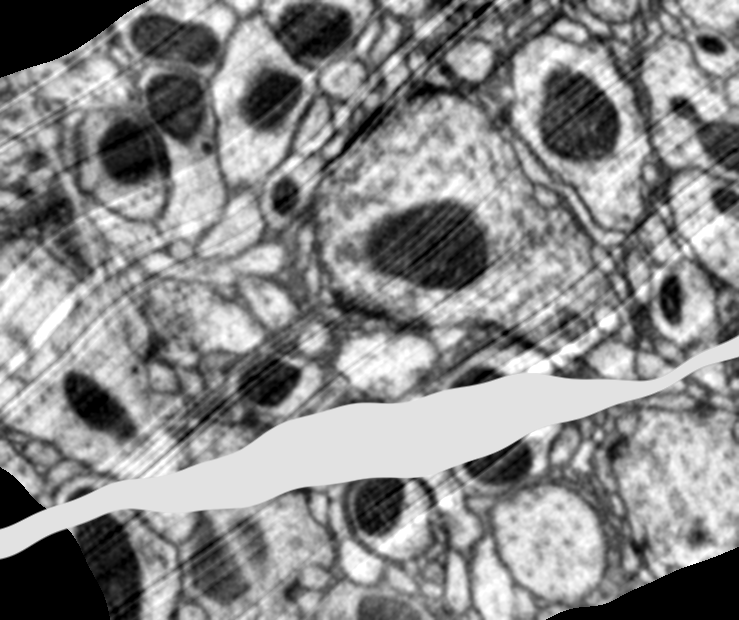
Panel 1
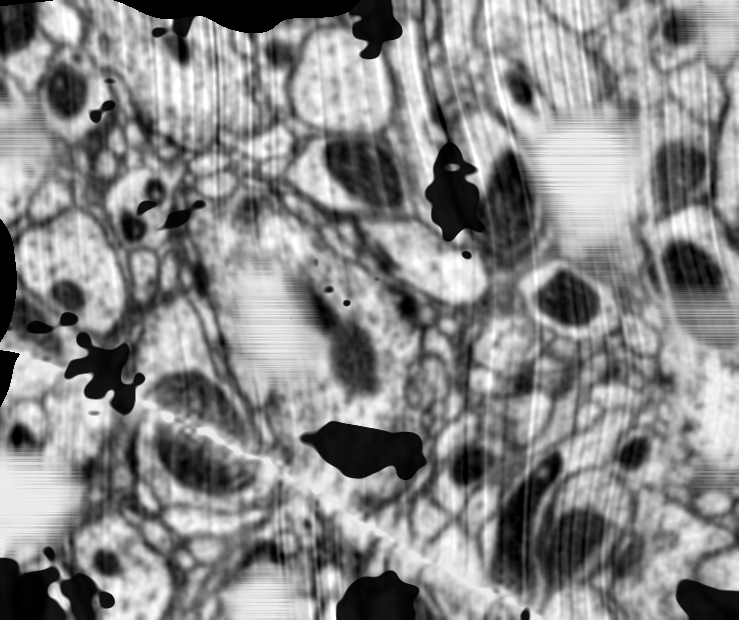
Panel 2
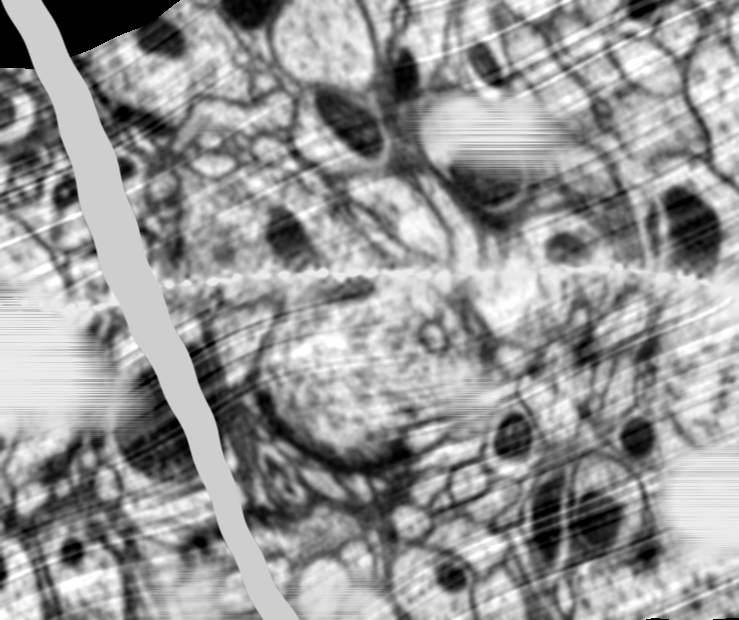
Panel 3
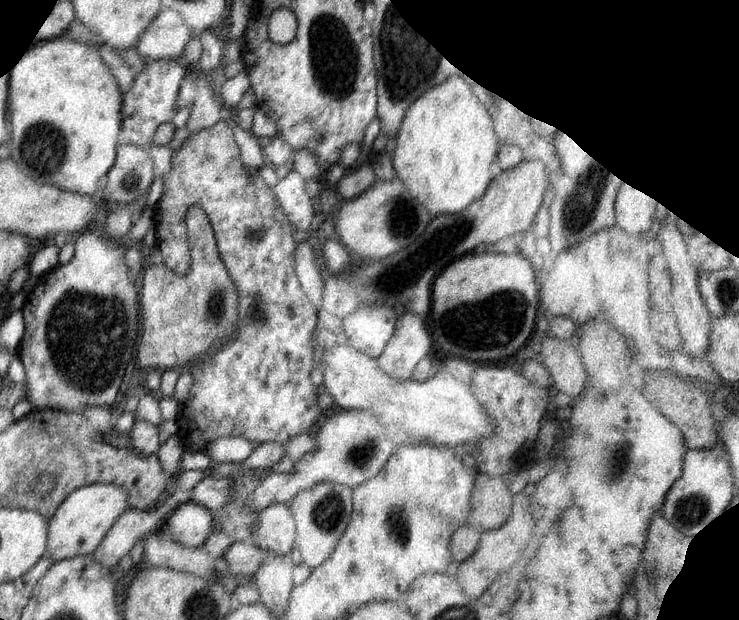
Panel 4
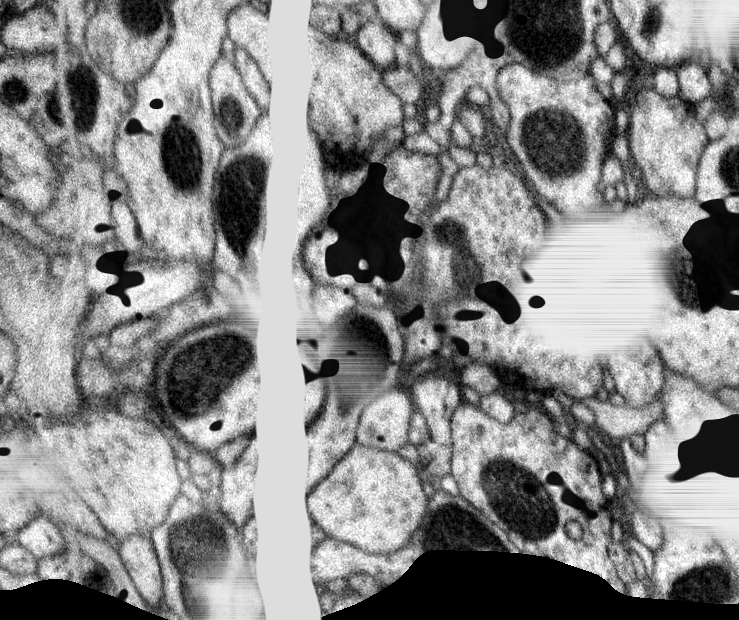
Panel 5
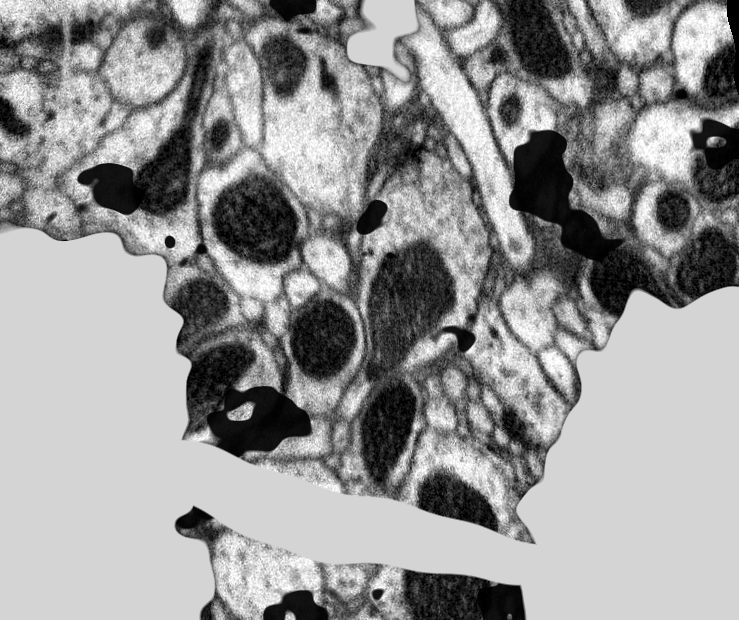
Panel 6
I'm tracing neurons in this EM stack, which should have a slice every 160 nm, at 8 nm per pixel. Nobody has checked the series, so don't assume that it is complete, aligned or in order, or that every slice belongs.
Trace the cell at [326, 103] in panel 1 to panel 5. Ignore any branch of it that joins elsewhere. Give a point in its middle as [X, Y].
[251, 70]

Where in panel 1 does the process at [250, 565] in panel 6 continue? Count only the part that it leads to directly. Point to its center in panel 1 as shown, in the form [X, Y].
[552, 543]

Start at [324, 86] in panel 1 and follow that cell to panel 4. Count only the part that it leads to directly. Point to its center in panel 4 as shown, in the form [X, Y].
[189, 523]

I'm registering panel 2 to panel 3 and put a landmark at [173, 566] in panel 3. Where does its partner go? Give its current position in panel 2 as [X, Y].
[206, 582]

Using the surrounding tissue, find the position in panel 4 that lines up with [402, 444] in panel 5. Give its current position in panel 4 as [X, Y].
[392, 191]

